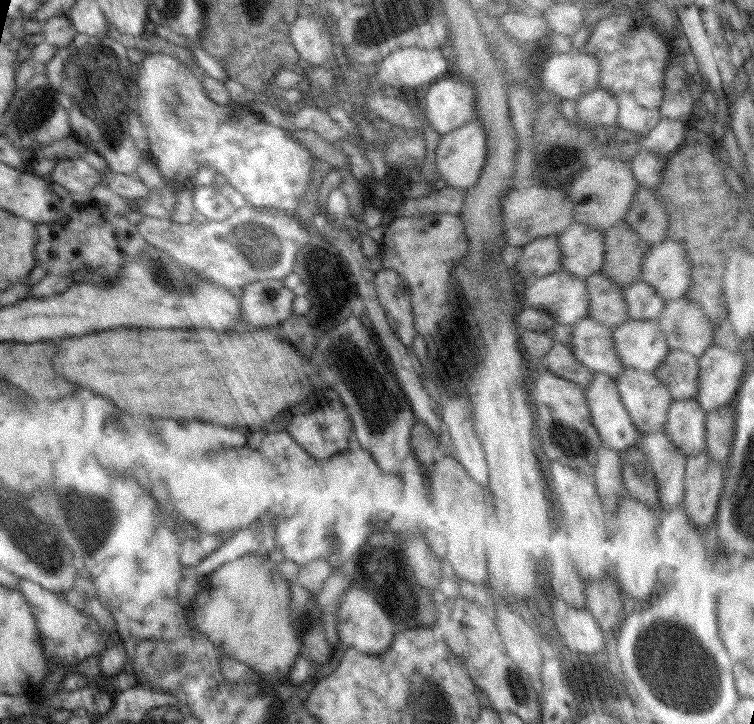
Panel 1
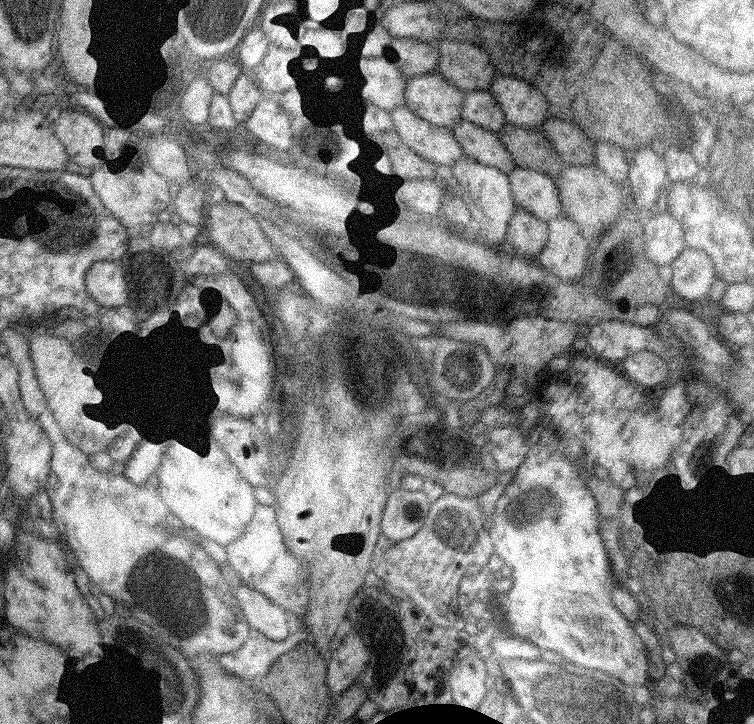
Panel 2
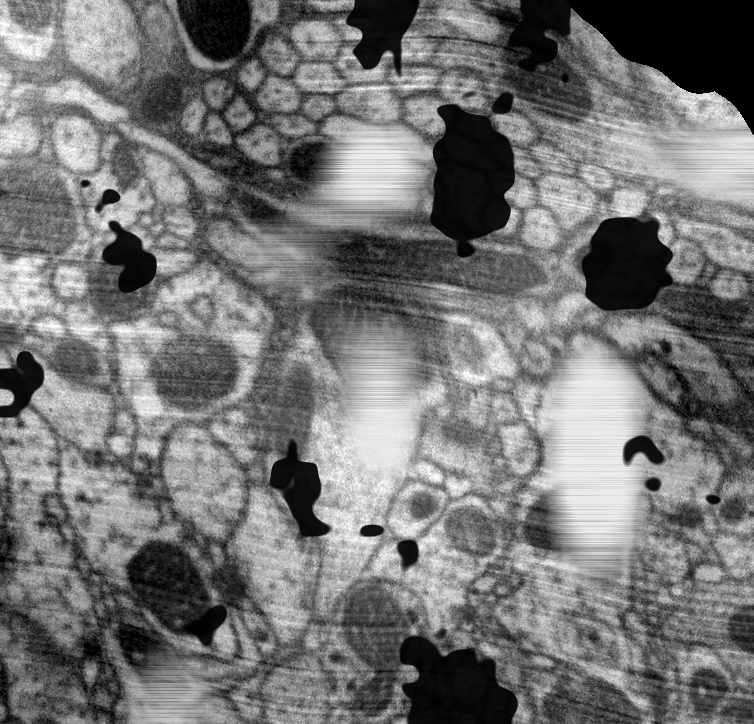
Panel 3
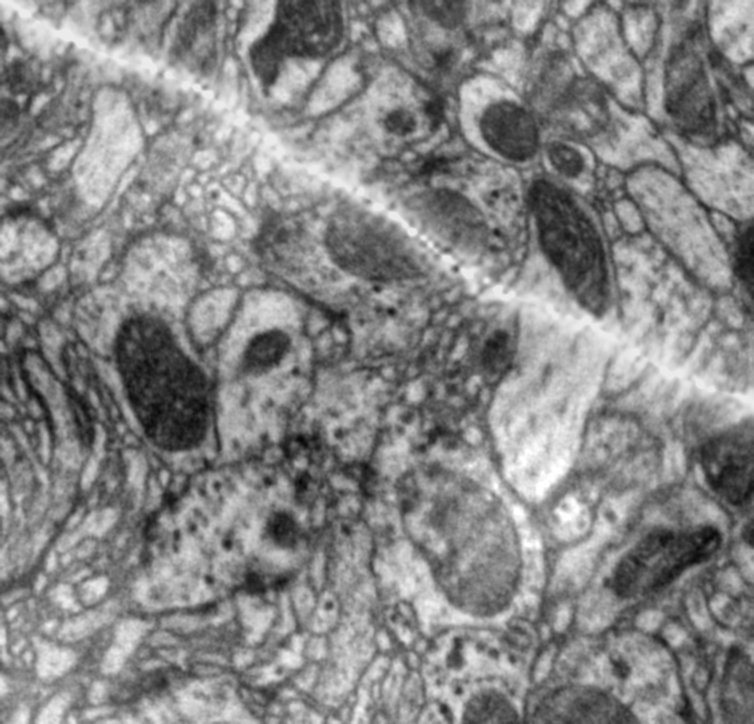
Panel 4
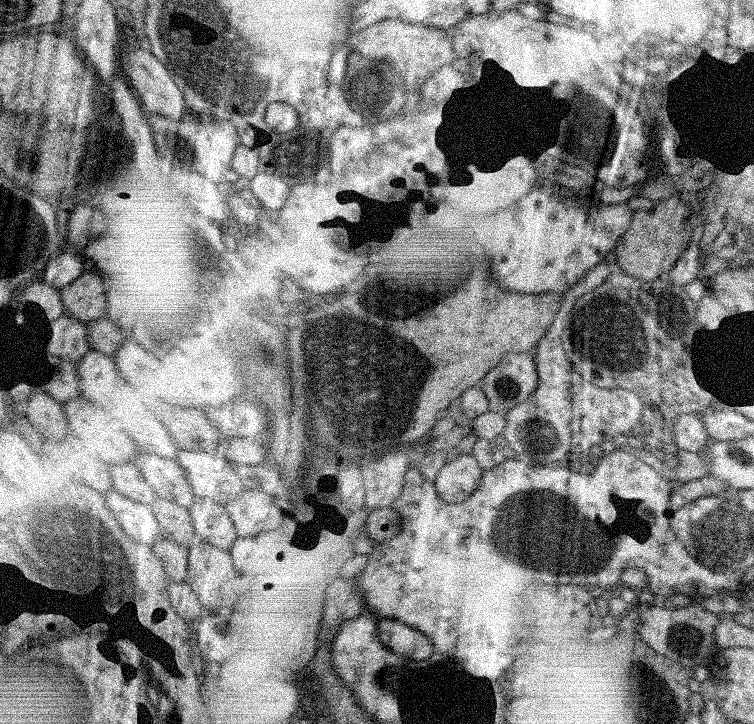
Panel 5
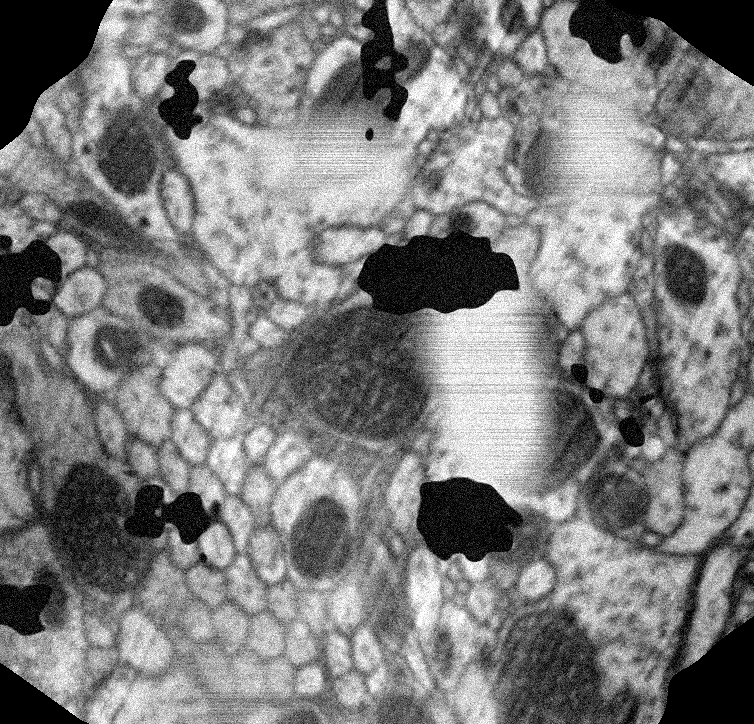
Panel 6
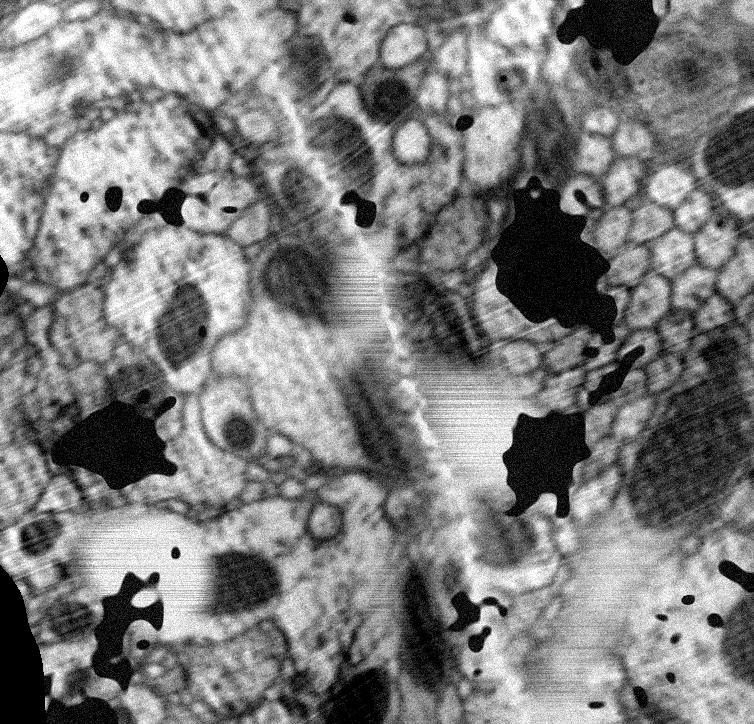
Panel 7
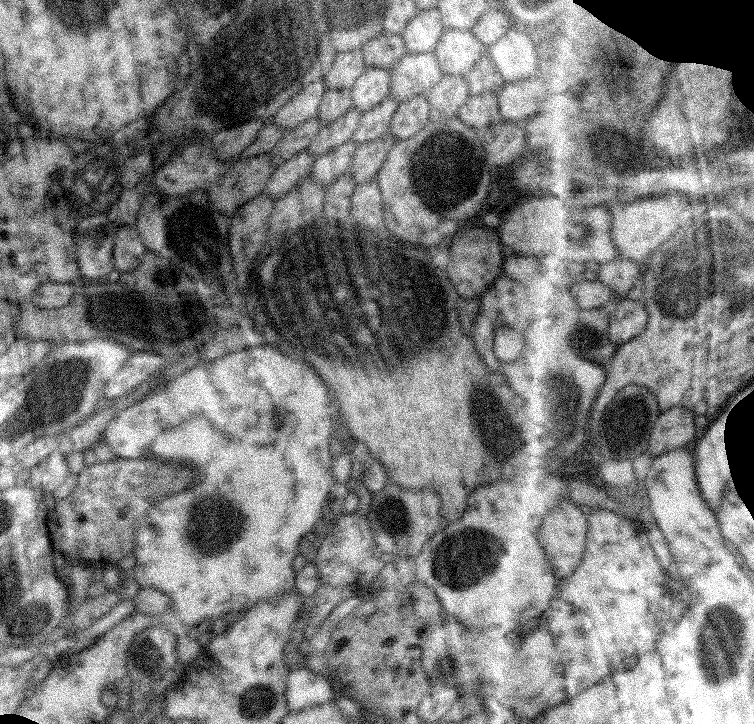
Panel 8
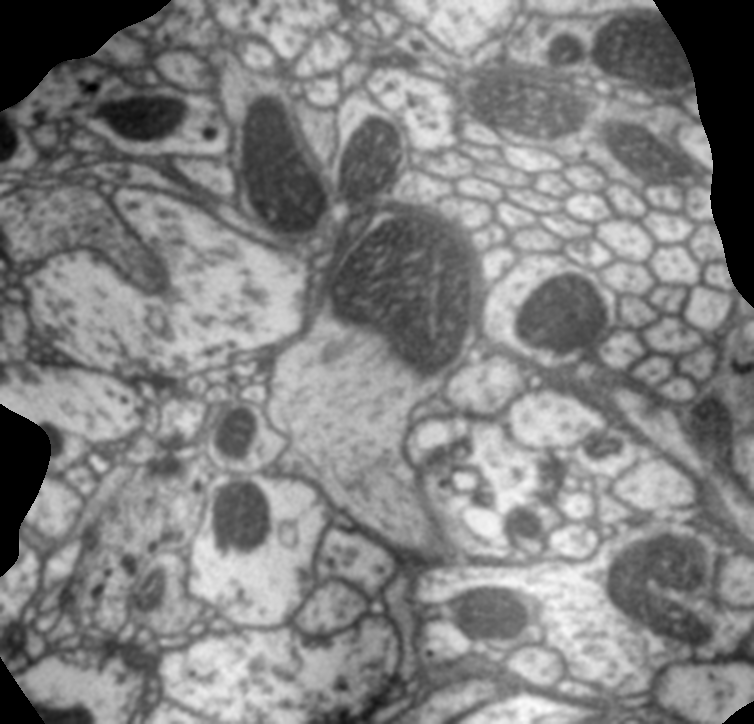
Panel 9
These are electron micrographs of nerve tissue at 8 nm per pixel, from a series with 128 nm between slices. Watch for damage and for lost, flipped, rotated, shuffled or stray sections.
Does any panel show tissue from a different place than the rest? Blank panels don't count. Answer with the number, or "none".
4

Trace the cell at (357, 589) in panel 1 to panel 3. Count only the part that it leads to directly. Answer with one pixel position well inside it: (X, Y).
(69, 281)

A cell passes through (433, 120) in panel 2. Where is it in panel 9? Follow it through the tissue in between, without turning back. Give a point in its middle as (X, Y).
(589, 208)

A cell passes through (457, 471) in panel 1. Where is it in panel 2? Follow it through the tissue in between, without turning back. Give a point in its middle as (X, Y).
(230, 226)

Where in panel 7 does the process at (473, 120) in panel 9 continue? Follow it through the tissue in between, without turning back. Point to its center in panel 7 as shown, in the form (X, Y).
(593, 496)

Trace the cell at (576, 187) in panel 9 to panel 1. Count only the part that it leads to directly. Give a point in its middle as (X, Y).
(686, 330)

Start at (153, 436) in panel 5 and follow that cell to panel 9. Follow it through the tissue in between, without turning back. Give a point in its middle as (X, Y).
(561, 225)

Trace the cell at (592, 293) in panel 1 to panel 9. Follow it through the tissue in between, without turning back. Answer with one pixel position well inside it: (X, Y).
(528, 198)

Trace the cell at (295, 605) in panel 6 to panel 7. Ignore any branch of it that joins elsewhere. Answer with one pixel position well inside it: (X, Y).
(630, 261)

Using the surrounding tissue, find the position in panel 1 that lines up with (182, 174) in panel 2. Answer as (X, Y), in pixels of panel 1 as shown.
(492, 590)

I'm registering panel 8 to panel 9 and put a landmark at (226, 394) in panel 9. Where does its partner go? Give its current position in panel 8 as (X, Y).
(361, 502)

